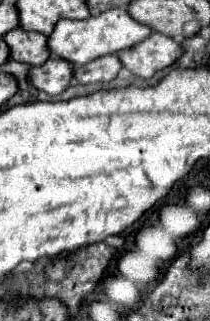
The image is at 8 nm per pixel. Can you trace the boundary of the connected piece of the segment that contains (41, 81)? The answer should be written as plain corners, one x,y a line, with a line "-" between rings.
49,58
43,66
31,68
31,82
35,88
55,96
69,88
69,80
73,78
73,66
67,60

